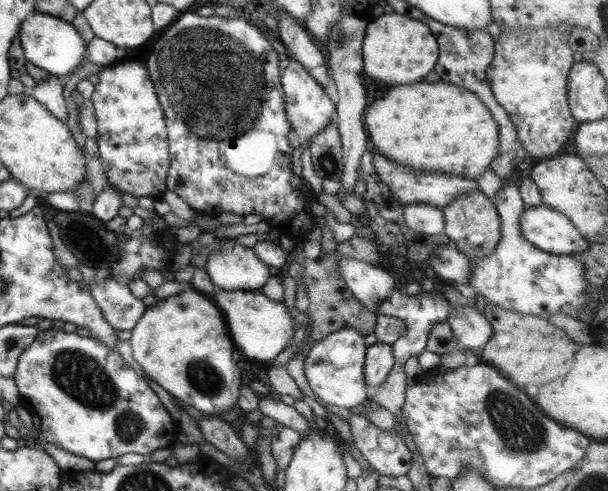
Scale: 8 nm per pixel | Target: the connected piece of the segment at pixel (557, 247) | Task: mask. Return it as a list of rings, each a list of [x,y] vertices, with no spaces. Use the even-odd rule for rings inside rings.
[[[546,205],[522,211],[520,233],[530,244],[552,255],[582,254],[590,247],[567,216]]]

